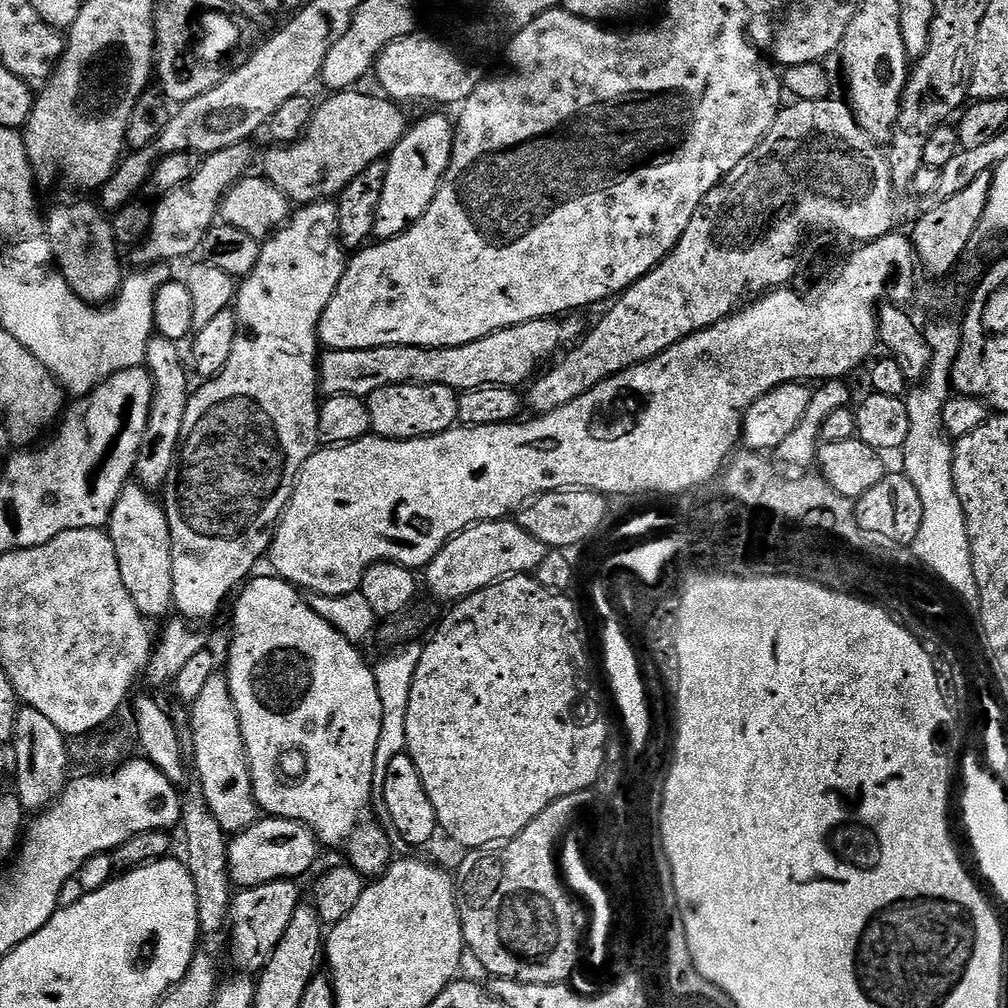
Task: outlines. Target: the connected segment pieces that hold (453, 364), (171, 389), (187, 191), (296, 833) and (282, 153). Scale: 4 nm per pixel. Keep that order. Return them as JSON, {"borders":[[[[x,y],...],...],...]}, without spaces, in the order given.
{"borders":[[[[574,318],[531,320],[529,323],[495,332],[478,342],[470,342],[466,346],[378,346],[370,350],[328,350],[318,360],[318,388],[325,397],[350,394],[366,398],[374,394],[374,390],[382,390],[382,386],[399,384],[441,384],[456,389],[457,393],[484,385],[515,387],[525,379],[526,382],[535,373],[538,361],[581,335],[579,324],[572,319]]],[[[153,335],[152,341],[146,350],[146,367],[152,378],[152,405],[150,406],[150,418],[146,422],[146,434],[142,434],[140,453],[136,459],[135,479],[146,489],[160,490],[168,483],[168,476],[176,467],[176,458],[180,451],[180,439],[182,438],[182,422],[186,418],[186,406],[190,395],[188,388],[189,369],[180,361],[180,352],[177,341],[167,340],[165,336]]],[[[251,143],[235,144],[226,150],[207,153],[197,163],[196,173],[173,192],[163,193],[159,197],[160,205],[155,205],[152,213],[152,225],[148,237],[142,246],[135,249],[141,265],[147,266],[157,262],[177,262],[183,256],[192,256],[198,250],[198,242],[206,238],[212,225],[220,216],[220,202],[239,180],[249,175],[252,164]]],[[[260,818],[244,832],[235,833],[228,845],[228,871],[237,889],[262,886],[275,880],[295,881],[316,864],[316,835],[296,820]]],[[[345,90],[329,95],[329,100],[321,99],[316,113],[299,139],[287,146],[269,147],[269,152],[264,156],[263,175],[271,184],[278,186],[278,190],[287,194],[293,205],[317,204],[320,200],[339,197],[346,186],[350,186],[350,182],[354,182],[354,178],[358,178],[358,174],[366,170],[366,166],[384,160],[408,131],[410,120],[404,117],[405,109],[397,101],[381,98],[379,95],[367,96],[360,91]]]]}

